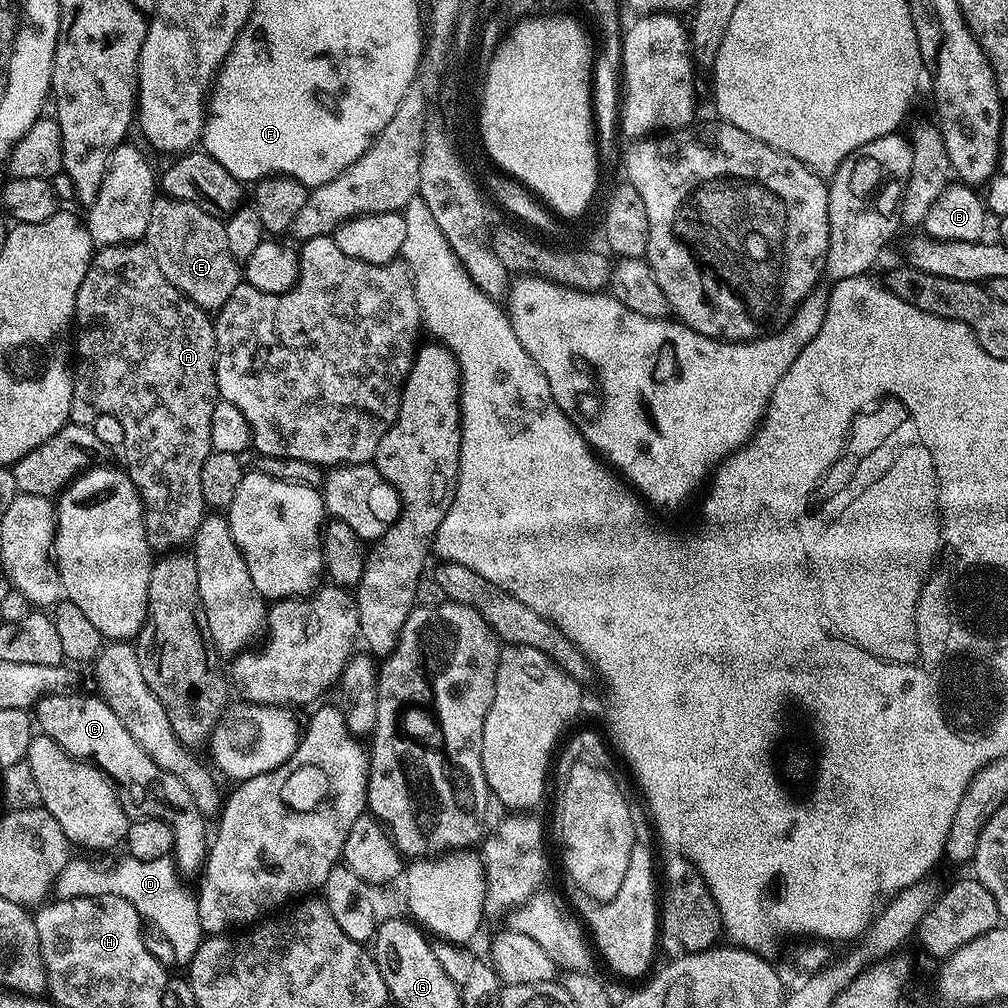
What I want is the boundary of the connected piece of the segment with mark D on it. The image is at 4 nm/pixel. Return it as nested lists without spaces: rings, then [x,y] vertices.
[[[122,856],[118,862],[108,865],[104,858],[92,859],[96,860],[71,857],[56,880],[55,895],[59,899],[104,897],[106,894],[126,898],[138,910],[141,919],[147,923],[149,920],[155,927],[153,929],[171,943],[177,963],[186,966],[197,952],[204,933],[198,918],[196,897],[186,890],[175,861],[166,856],[152,860]]]

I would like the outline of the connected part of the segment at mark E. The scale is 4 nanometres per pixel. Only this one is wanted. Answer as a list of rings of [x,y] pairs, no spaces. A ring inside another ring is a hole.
[[[171,198],[157,199],[154,210],[150,210],[150,226],[146,237],[148,249],[154,254],[162,274],[166,274],[166,282],[170,282],[186,298],[190,298],[197,306],[205,310],[219,310],[234,294],[234,290],[242,282],[242,264],[230,254],[230,245],[226,242],[224,220],[218,216],[206,214],[196,204],[185,200]]]

